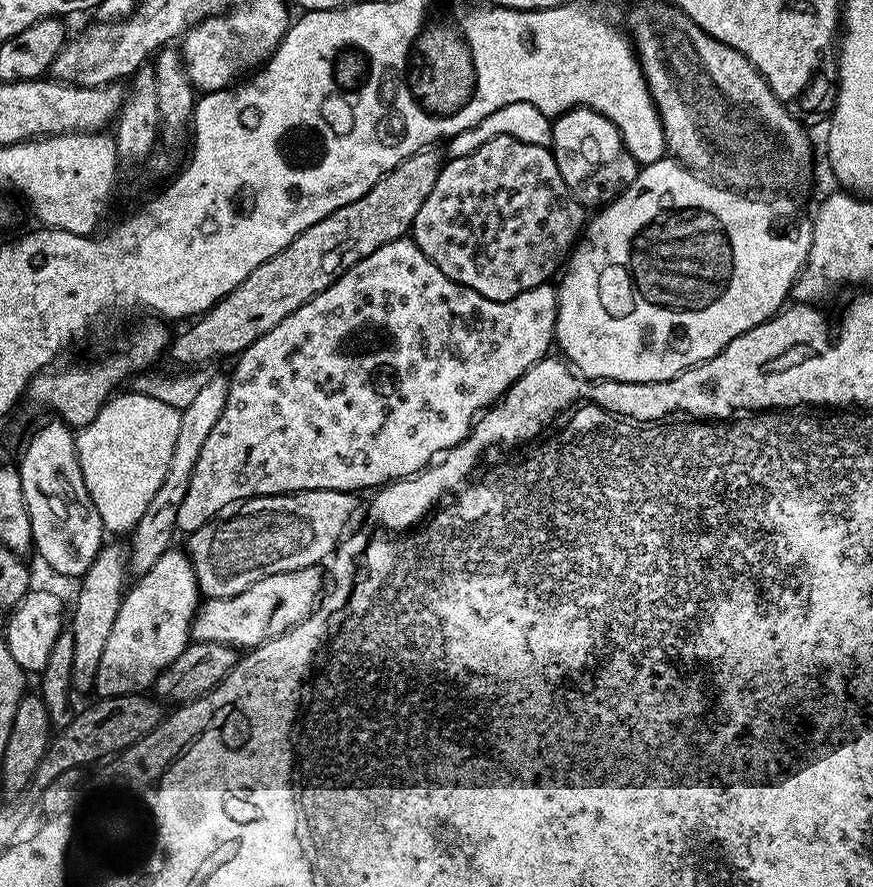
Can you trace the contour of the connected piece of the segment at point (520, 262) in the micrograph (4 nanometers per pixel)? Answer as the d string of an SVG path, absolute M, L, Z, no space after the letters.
M499 136L462 158L449 159L441 167L430 198L422 202L422 210L414 218L410 236L422 254L431 256L434 266L446 278L482 294L482 298L509 300L539 284L549 283L551 276L555 277L565 267L585 227L584 214L585 209L572 196L559 173L551 147Z

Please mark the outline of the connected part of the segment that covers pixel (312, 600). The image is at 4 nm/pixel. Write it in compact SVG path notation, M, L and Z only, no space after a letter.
M317 566L270 574L242 590L242 594L217 600L205 599L192 619L191 639L195 643L230 644L237 650L259 648L267 640L288 632L318 607L318 601L326 588L326 572L322 569Z

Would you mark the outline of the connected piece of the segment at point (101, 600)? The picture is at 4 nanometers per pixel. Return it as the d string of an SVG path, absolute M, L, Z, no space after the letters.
M105 543L94 558L90 570L79 581L80 593L76 596L76 605L70 608L70 631L74 634L74 670L72 687L77 693L91 693L96 687L98 662L102 662L102 650L114 630L114 618L118 618L120 603L124 601L126 585L130 577L130 552L120 544Z

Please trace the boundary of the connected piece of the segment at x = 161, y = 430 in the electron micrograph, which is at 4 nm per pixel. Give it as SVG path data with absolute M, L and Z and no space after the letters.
M135 390L128 394L119 393L101 405L94 422L81 429L76 436L76 453L82 467L83 481L92 505L98 510L107 533L124 534L133 530L150 500L162 486L169 470L170 457L174 452L175 439L178 438L181 411L166 402L142 395Z

